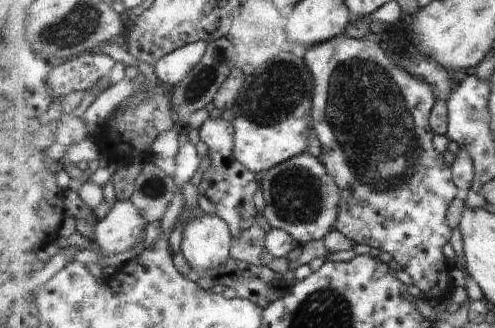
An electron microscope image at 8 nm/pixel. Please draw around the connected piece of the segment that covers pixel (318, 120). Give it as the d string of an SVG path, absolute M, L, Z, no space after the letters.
M341 34L337 38L333 38L333 40L319 42L317 46L306 48L302 55L306 58L307 66L311 68L313 78L315 78L314 98L312 99L314 104L312 125L314 126L316 136L322 144L322 155L320 158L324 162L329 174L337 180L337 184L341 188L341 205L337 230L344 236L347 236L351 242L357 243L357 245L367 245L391 254L399 266L411 276L413 284L423 292L424 298L427 300L439 300L442 302L442 305L449 303L453 297L455 282L451 277L453 267L448 264L448 258L445 256L445 246L453 238L453 228L449 226L448 213L453 200L463 194L453 178L453 167L447 163L445 156L435 147L436 132L432 128L432 113L436 109L438 99L433 86L413 78L407 70L400 67L391 49L380 38L373 38L371 36L357 38Z

